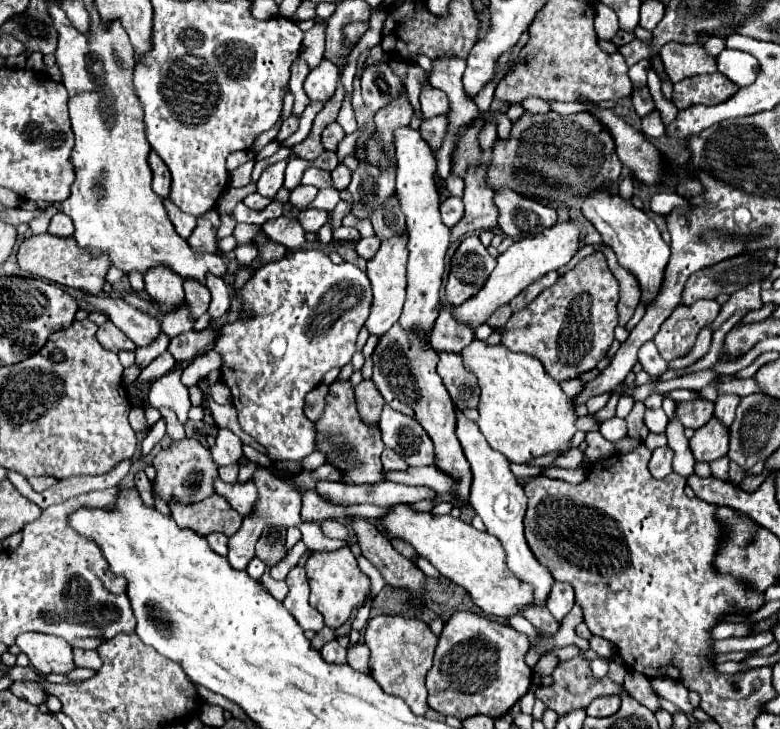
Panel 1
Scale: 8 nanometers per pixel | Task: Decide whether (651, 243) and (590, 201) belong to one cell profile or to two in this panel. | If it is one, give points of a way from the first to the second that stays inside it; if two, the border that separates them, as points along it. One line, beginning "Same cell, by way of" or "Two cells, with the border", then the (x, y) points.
Same cell, by way of (638, 248), (609, 217)

